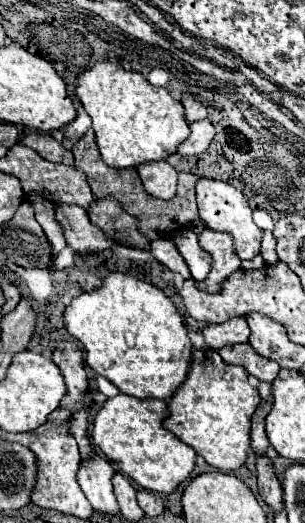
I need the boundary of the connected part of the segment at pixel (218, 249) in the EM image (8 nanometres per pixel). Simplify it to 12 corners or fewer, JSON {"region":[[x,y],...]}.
{"region":[[203,228],[199,244],[213,256],[207,280],[197,286],[217,292],[241,266],[229,234]]}

